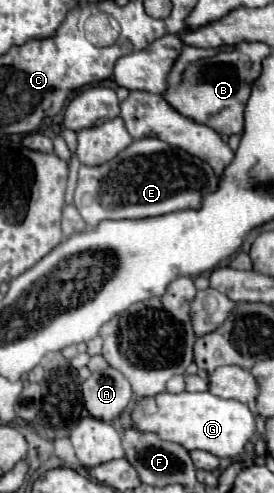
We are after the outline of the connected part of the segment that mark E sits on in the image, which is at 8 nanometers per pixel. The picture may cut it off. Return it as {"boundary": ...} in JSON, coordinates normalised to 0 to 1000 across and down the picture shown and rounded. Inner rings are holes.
{"boundary":[[[577,280],[489,284],[372,337],[292,337],[270,414],[321,458],[372,446],[584,438],[672,422],[730,422],[730,406],[796,381],[788,349],[730,320],[628,300]]]}

